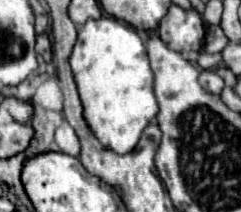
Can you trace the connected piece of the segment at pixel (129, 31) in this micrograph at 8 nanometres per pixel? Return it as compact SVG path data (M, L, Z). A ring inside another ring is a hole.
M102 16L100 20L88 20L78 28L78 40L74 44L74 50L70 54L70 66L74 70L74 80L78 86L78 94L82 98L84 118L90 126L92 134L100 140L100 144L108 150L114 150L116 154L128 154L138 144L138 138L142 130L148 126L148 122L158 114L158 102L154 98L154 74L148 64L146 46L136 34L134 28L126 26L124 22L116 18Z

